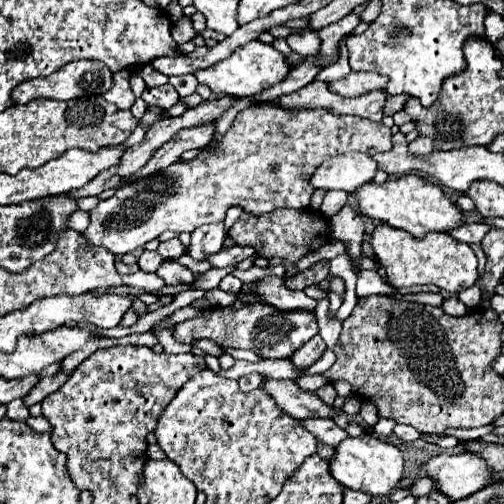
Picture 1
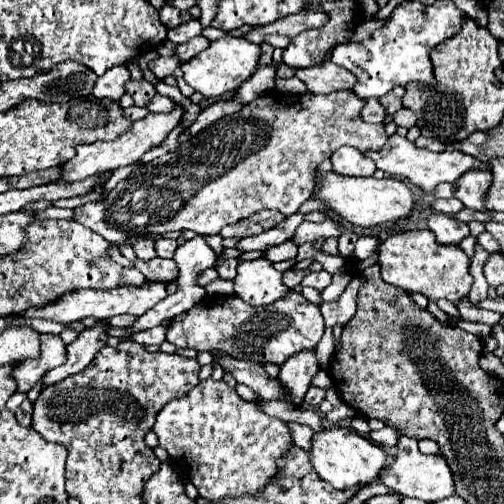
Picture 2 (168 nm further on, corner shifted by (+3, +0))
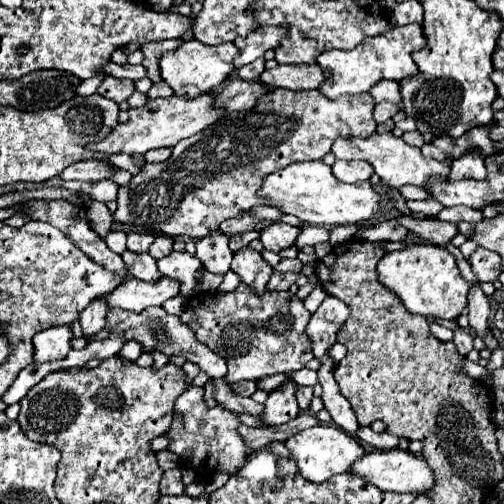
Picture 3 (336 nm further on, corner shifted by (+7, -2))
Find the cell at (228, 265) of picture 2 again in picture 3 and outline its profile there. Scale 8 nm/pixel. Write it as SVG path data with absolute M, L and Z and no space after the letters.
M206 236L196 244L196 256L208 272L226 274L232 262L232 250L228 248L228 236Z

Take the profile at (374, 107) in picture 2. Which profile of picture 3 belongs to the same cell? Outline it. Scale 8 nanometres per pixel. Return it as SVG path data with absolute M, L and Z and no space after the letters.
M380 102L376 104L374 108L374 120L376 122L386 122L388 118L392 118L396 112L400 112L400 104L394 104L394 102Z

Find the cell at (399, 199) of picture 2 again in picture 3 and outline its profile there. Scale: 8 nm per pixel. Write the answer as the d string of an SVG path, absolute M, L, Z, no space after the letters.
M322 160L290 164L274 174L268 174L262 182L260 196L268 200L268 206L278 208L282 214L292 214L310 226L362 224L378 214L378 194L370 182L344 184L336 180L330 166Z

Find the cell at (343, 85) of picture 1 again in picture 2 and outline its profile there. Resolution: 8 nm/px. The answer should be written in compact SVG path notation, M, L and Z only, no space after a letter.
M324 62L322 66L312 66L304 70L296 70L296 76L306 84L308 92L314 94L330 94L336 90L352 90L356 84L356 76L334 62Z

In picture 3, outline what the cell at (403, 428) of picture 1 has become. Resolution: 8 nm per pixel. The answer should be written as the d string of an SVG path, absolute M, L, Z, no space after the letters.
M400 440L400 446L396 450L374 450L374 452L366 452L360 460L356 460L352 464L352 474L364 478L368 484L374 484L376 488L380 488L382 492L412 492L412 494L422 494L426 490L430 490L434 478L432 478L432 470L428 470L428 464L424 462L424 458L418 458L414 454L408 452L408 440Z

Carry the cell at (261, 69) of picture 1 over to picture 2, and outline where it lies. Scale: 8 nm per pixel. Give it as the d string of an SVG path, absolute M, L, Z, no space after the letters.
M220 38L214 40L204 52L200 52L198 56L194 56L192 60L184 62L180 68L184 72L184 80L200 94L204 94L204 98L220 98L226 92L234 92L240 88L242 82L246 82L256 70L258 70L258 60L260 60L260 46L248 42L246 38Z

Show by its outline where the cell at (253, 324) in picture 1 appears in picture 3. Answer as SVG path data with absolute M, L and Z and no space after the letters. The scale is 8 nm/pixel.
M240 284L236 290L232 292L200 292L194 294L188 304L184 314L180 316L180 320L184 324L188 324L194 332L196 338L206 344L212 352L220 354L226 364L228 364L228 374L226 374L226 382L242 382L242 380L260 380L264 376L270 374L290 374L294 370L300 370L306 366L306 362L310 362L314 358L308 336L304 334L306 324L310 320L310 312L304 308L304 302L292 294L292 292L270 292L266 290L264 294L256 294L250 286Z

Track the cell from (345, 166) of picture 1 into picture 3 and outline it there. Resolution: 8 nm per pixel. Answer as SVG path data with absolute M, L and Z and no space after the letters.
M338 160L334 166L332 166L332 174L340 180L340 182L346 182L346 184L352 184L352 182L362 182L362 180L368 180L372 174L374 174L374 168L372 164L368 162L344 162L344 160Z

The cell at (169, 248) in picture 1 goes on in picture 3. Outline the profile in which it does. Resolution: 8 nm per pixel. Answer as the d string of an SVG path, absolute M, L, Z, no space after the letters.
M158 236L154 242L152 242L152 246L150 246L150 250L148 250L148 254L150 256L154 256L156 260L160 260L160 258L164 258L164 256L168 256L170 252L172 252L172 238L170 236Z

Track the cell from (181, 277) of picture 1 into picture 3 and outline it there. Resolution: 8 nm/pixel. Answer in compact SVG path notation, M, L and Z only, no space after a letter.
M124 250L122 252L122 260L126 264L126 270L128 270L128 276L132 278L138 278L138 280L146 280L146 282L152 282L156 278L160 278L158 270L156 270L156 260L144 252L144 254L134 254L130 250Z

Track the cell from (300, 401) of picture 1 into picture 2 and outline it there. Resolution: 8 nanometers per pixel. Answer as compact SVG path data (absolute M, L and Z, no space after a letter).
M214 358L230 372L238 382L252 388L260 400L290 400L288 390L280 384L280 380L270 378L264 368L252 360L236 360L236 358Z

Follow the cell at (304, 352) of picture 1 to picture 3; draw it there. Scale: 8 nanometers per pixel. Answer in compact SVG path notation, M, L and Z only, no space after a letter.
M288 380L284 386L280 386L278 390L274 390L270 394L270 398L264 402L264 410L260 414L260 420L264 426L284 424L298 416L300 408L296 406L294 390L296 390L296 384L292 380Z

